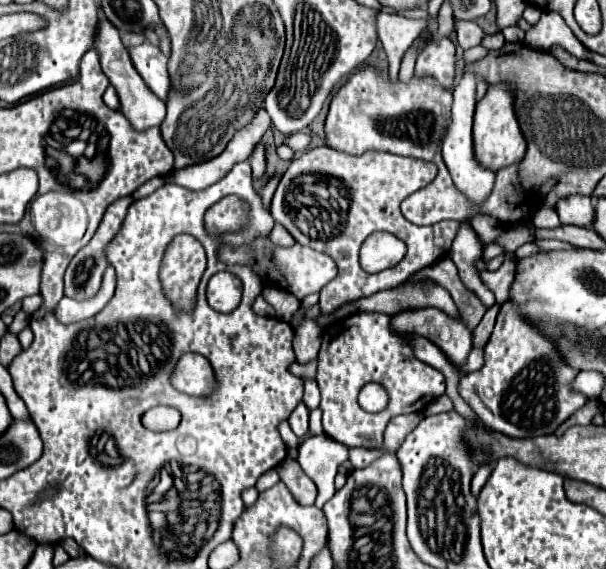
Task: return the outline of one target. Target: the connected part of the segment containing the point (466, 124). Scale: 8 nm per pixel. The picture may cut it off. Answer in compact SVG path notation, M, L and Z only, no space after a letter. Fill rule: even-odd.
M464 71L460 77L460 83L454 89L454 105L452 105L452 125L444 137L442 143L442 155L444 155L444 163L456 183L456 187L468 195L468 199L472 199L474 203L480 203L494 185L494 173L488 171L486 167L480 167L480 163L476 163L476 153L474 153L474 141L472 141L472 115L474 115L474 105L476 105L476 81L478 77L472 71Z

